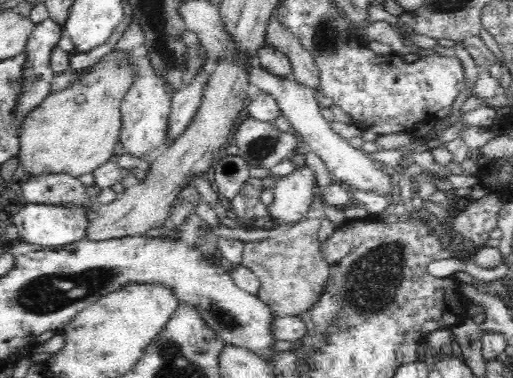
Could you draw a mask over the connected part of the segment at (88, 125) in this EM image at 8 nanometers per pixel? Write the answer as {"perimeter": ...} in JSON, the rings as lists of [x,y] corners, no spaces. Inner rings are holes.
{"perimeter":[[[106,54],[93,66],[81,70],[84,76],[78,84],[64,92],[50,93],[36,109],[25,114],[16,154],[27,174],[23,180],[61,174],[78,179],[94,174],[105,162],[115,159],[113,150],[122,129],[119,106],[133,80],[133,71],[125,61],[127,54]]]}

